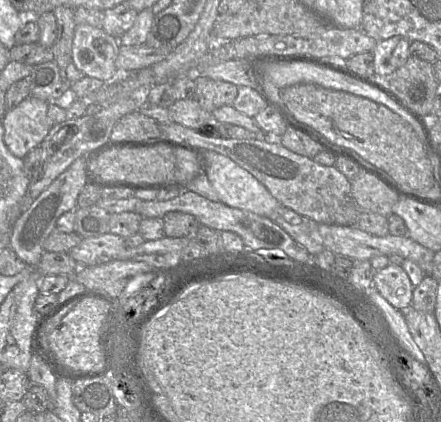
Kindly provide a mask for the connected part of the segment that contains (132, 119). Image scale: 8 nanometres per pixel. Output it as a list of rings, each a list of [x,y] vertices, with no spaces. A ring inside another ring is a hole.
[[[134,111],[116,122],[110,140],[106,142],[145,141],[161,137],[161,125],[156,120]]]

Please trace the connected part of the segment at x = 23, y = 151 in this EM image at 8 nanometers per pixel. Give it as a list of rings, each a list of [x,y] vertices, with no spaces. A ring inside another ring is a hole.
[[[29,96],[5,113],[2,118],[4,143],[14,156],[23,159],[32,149],[41,145],[52,127],[47,116],[48,105],[49,102]]]

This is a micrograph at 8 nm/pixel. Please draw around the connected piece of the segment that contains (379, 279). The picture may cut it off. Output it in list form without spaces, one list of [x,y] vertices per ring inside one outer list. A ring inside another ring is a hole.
[[[389,264],[376,271],[373,284],[381,296],[396,309],[406,311],[411,307],[414,287],[402,267]]]

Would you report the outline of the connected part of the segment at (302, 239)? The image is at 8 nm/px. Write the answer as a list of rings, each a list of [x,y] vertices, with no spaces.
[[[282,205],[272,212],[269,219],[284,229],[311,256],[316,256],[326,249],[318,231],[319,223],[316,221]]]

